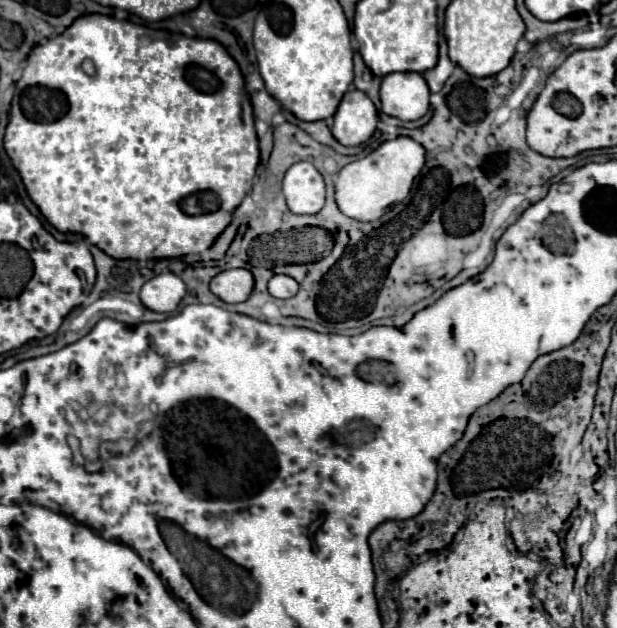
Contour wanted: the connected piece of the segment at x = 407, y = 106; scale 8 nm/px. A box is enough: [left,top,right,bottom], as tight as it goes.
[382,72,428,120]

